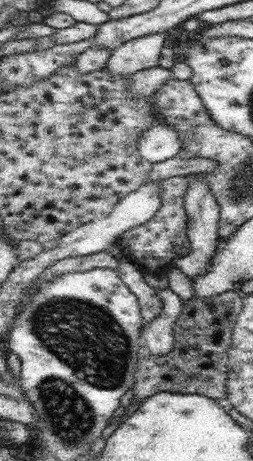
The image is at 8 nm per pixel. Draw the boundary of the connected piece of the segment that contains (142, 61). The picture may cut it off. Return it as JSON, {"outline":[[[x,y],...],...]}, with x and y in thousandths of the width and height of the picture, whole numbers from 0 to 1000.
{"outline":[[[656,72],[565,76],[455,102],[419,145],[447,161],[522,163],[589,145],[625,145]]]}

